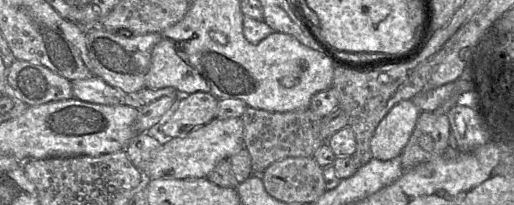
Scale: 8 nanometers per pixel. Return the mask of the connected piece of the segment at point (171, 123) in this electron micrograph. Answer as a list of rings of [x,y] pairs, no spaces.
[[[206,92],[181,95],[159,124],[161,136],[166,139],[183,137],[206,125],[216,118],[218,101],[218,98]]]

